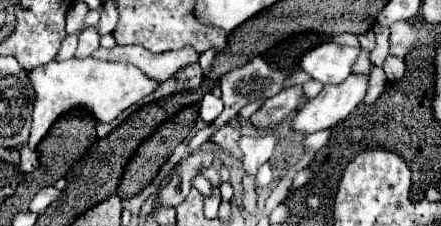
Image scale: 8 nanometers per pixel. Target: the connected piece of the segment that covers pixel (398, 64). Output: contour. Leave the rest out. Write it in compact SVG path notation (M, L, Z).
M388 56L384 60L384 74L388 80L398 80L404 76L406 72L406 64L404 64L404 58L394 58L394 56Z

